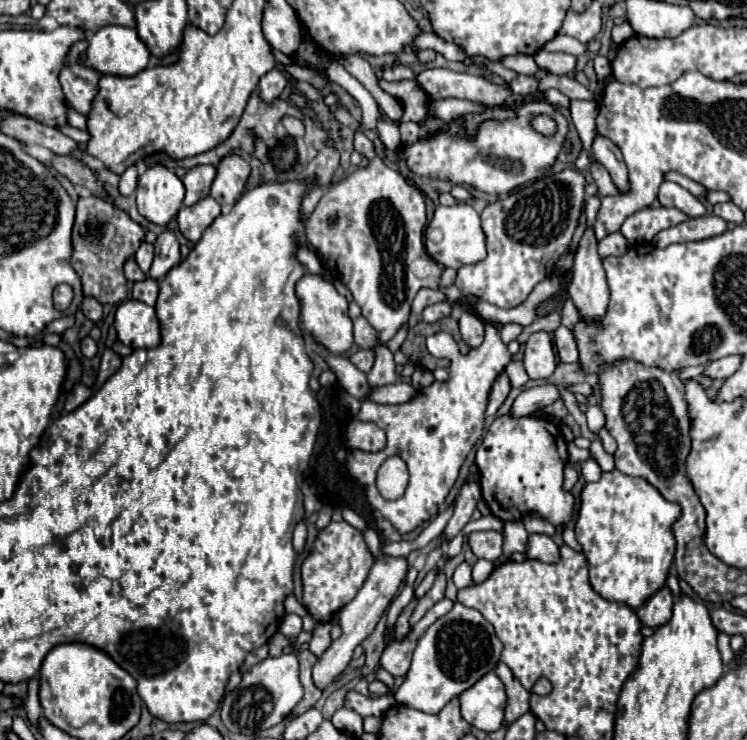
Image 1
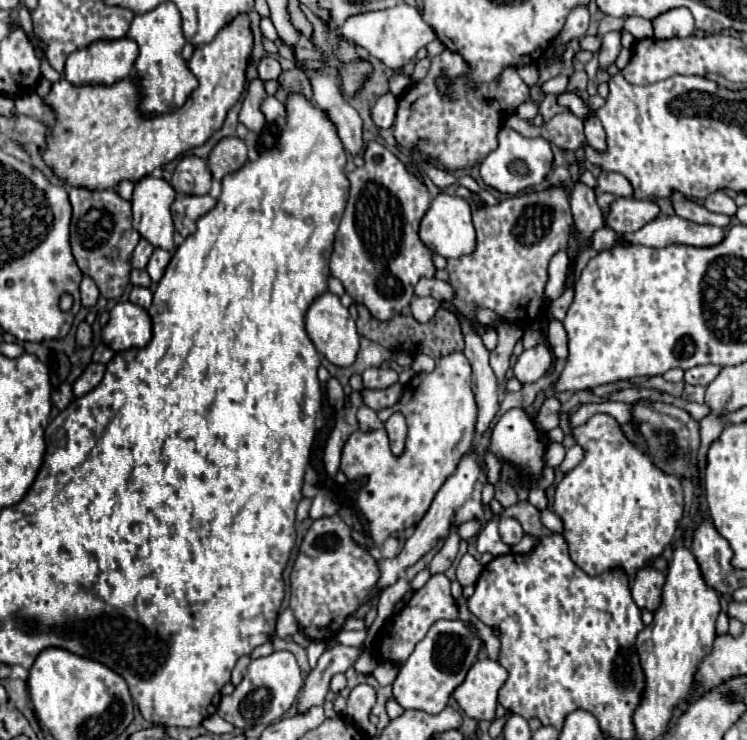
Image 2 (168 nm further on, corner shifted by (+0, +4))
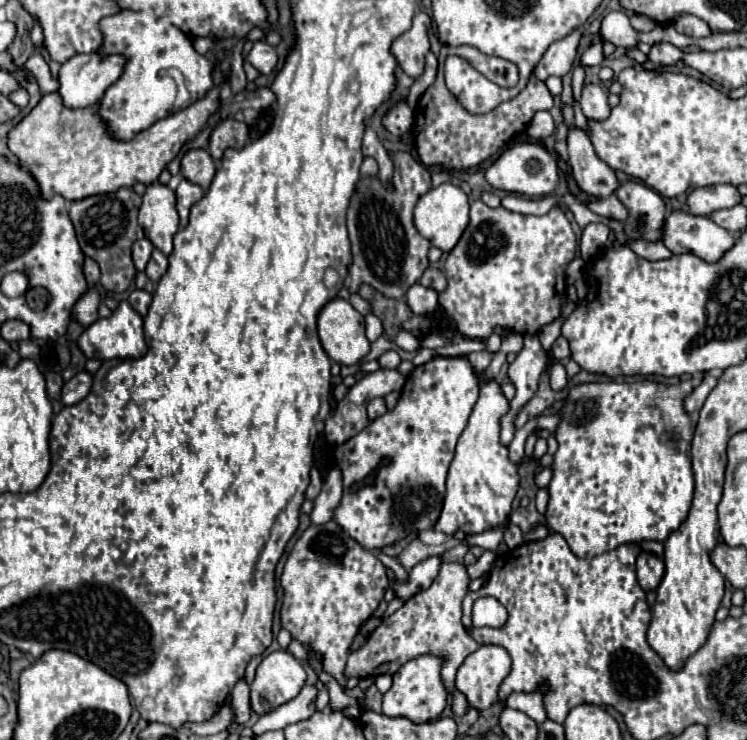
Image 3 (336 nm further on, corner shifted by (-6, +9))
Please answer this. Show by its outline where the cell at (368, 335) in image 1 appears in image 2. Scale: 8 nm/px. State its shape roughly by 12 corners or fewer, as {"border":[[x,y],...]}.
{"border":[[358,304],[360,336],[412,356],[442,358],[464,348],[456,314],[430,322],[370,316]]}

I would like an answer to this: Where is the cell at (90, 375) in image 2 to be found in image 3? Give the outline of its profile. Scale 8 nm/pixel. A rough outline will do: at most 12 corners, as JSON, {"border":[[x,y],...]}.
{"border":[[88,371],[76,373],[62,389],[62,403],[74,405],[92,387]]}

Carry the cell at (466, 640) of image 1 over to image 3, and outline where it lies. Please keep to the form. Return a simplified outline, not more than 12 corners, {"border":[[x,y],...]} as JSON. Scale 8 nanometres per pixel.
{"border":[[420,655],[394,673],[382,713],[436,719],[448,691],[444,657]]}

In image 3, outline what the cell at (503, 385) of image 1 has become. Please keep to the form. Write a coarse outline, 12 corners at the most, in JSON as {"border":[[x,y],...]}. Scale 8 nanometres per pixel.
{"border":[[490,351],[466,355],[476,373],[490,365],[494,353]]}

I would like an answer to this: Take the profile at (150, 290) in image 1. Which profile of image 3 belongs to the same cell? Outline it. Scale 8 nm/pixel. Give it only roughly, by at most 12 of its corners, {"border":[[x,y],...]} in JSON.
{"border":[[134,289],[128,301],[144,317],[152,295],[144,289]]}

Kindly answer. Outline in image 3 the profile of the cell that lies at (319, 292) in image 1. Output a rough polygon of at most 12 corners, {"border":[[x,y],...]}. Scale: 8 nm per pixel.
{"border":[[340,297],[322,307],[330,359],[354,365],[370,351],[364,317]]}

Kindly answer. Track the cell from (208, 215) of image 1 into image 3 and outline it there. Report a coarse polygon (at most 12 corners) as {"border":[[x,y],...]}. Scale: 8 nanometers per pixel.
{"border":[[186,179],[176,189],[180,229],[188,213],[204,197],[204,189]]}

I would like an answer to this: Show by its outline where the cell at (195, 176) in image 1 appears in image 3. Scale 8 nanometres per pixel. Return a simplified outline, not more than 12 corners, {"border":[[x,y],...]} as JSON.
{"border":[[190,149],[180,173],[186,181],[210,187],[216,167],[206,149]]}

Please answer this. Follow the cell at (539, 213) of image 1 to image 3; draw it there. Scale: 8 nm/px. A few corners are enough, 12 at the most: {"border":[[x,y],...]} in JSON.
{"border":[[482,201],[448,253],[458,333],[560,317],[576,235],[562,207]]}

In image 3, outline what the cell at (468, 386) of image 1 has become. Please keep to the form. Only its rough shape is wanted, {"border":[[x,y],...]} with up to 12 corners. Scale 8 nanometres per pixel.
{"border":[[434,357],[334,449],[334,521],[376,551],[434,527],[478,399]]}

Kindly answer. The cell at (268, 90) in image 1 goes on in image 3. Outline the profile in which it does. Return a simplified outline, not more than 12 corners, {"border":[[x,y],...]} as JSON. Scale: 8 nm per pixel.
{"border":[[256,41],[248,61],[270,75],[278,63],[278,53],[266,41]]}

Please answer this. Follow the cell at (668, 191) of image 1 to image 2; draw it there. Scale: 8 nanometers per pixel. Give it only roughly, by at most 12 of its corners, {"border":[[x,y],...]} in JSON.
{"border":[[678,192],[672,202],[678,216],[696,224],[726,228],[730,216],[706,212]]}

